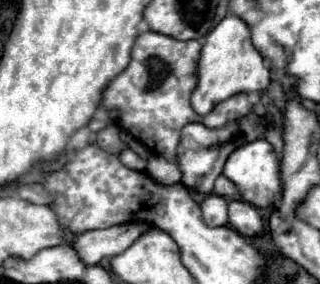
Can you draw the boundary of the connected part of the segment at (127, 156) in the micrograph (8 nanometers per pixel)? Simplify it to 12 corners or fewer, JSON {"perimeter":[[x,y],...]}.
{"perimeter":[[131,148],[119,152],[127,168],[145,170],[145,160]]}

